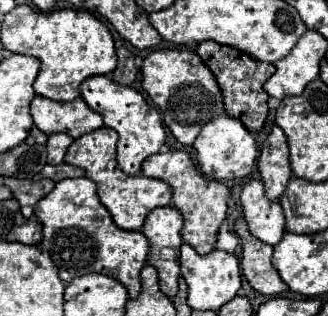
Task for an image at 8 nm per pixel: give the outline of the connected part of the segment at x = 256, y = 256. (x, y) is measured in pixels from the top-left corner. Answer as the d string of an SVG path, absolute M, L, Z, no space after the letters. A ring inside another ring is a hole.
M243 217L235 221L235 233L241 237L243 243L243 255L241 255L241 271L245 279L251 283L251 287L263 295L281 295L287 291L287 285L283 279L279 279L279 273L271 265L273 247L265 245L263 241L257 241Z

